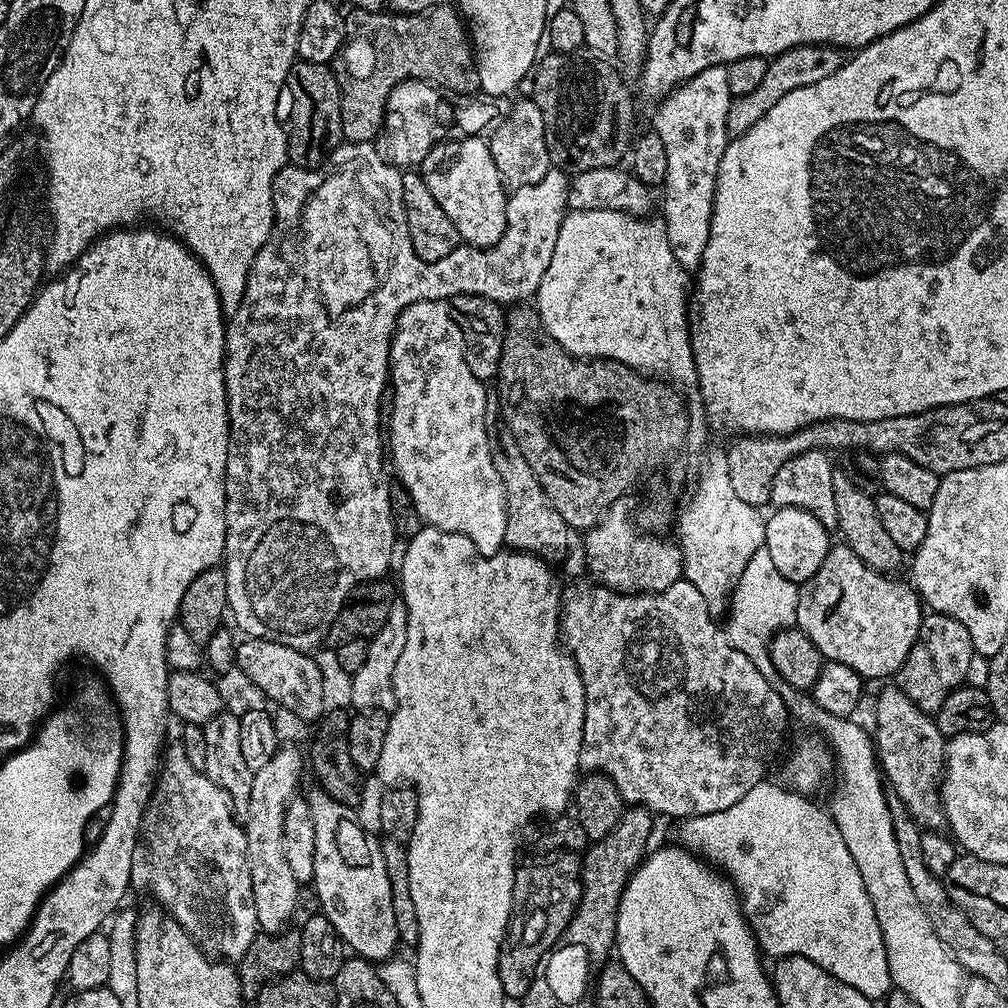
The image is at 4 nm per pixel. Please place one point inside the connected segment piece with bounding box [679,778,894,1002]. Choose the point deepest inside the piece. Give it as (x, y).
(799, 887)

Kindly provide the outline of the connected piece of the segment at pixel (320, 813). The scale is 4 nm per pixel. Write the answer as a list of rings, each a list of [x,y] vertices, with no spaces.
[[[319,786],[306,792],[314,818],[314,872],[311,886],[316,889],[319,911],[338,930],[349,949],[357,957],[383,962],[393,955],[400,944],[398,926],[394,922],[392,883],[386,874],[386,862],[380,840],[364,832],[352,817],[353,809],[330,798]]]

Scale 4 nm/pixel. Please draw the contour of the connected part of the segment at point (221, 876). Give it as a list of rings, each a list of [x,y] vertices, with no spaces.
[[[169,743],[132,859],[132,888],[145,888],[201,948],[225,962],[241,960],[258,934],[246,838],[235,818],[227,794],[190,763],[183,743]]]

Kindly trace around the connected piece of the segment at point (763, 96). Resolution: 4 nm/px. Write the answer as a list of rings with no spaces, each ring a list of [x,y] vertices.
[[[802,44],[781,52],[779,56],[771,57],[766,78],[762,78],[762,86],[758,86],[758,90],[754,90],[750,95],[741,96],[735,101],[732,111],[728,113],[729,129],[747,130],[754,127],[778,101],[786,98],[790,90],[814,86],[814,82],[830,78],[830,74],[841,68],[844,61],[845,57],[839,47],[826,44]]]

